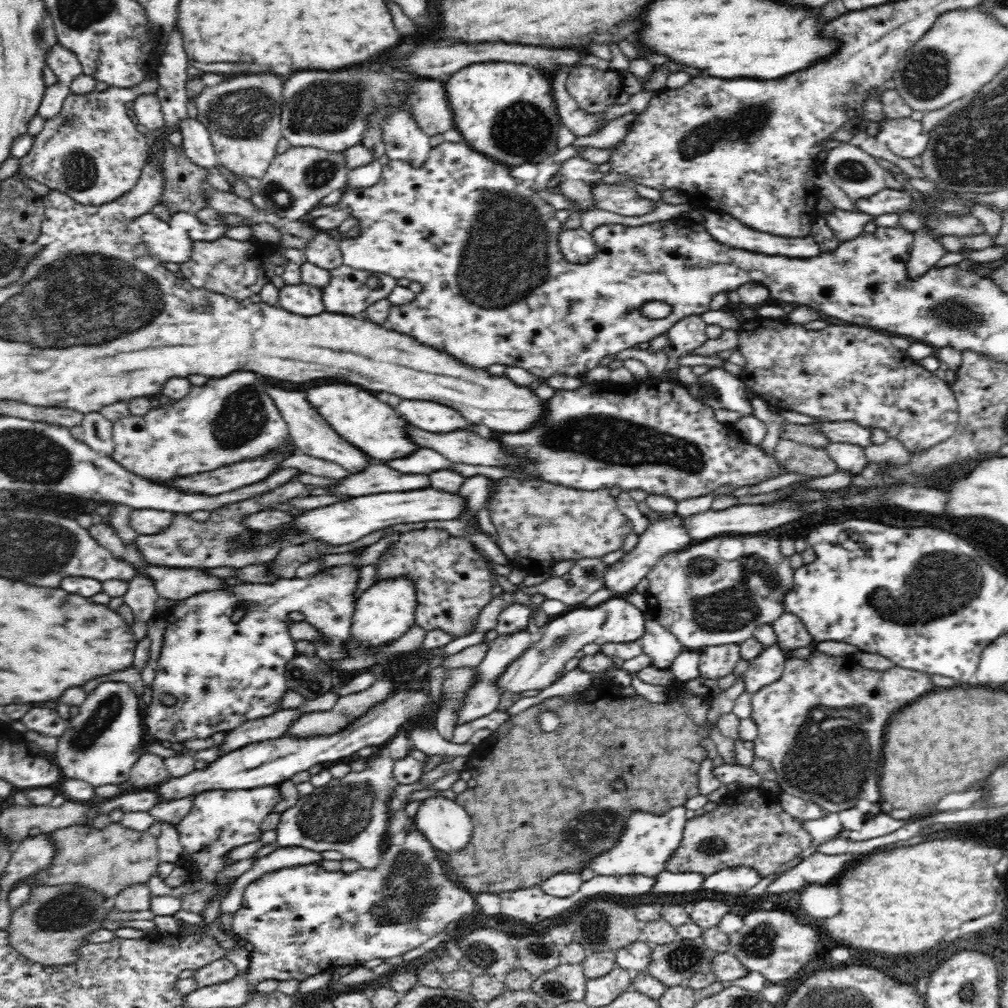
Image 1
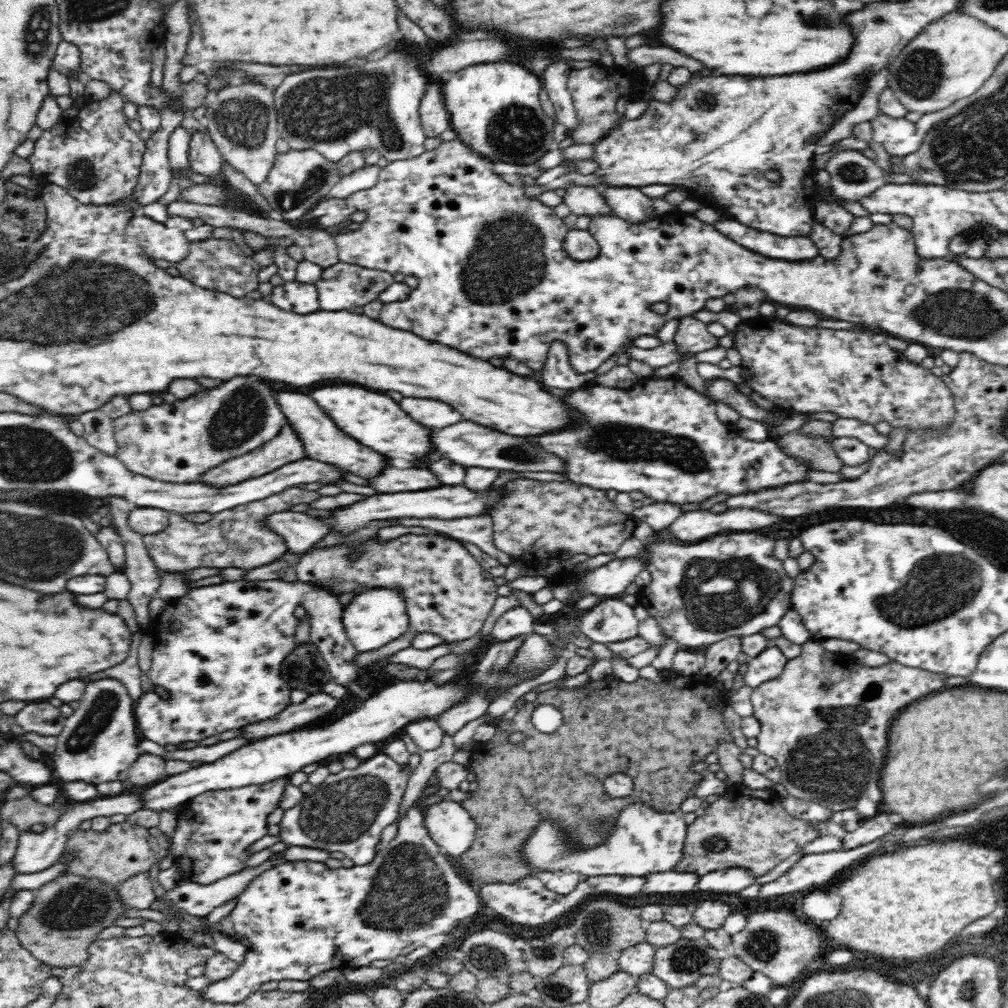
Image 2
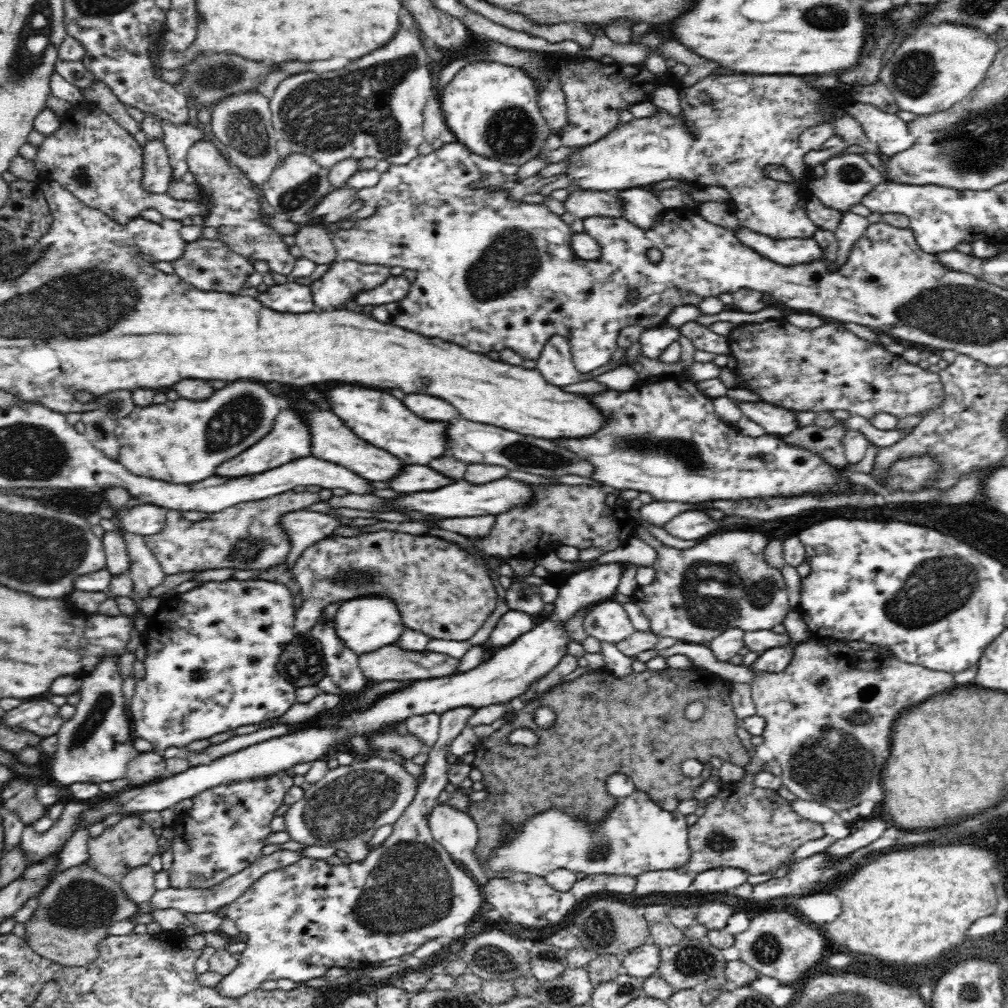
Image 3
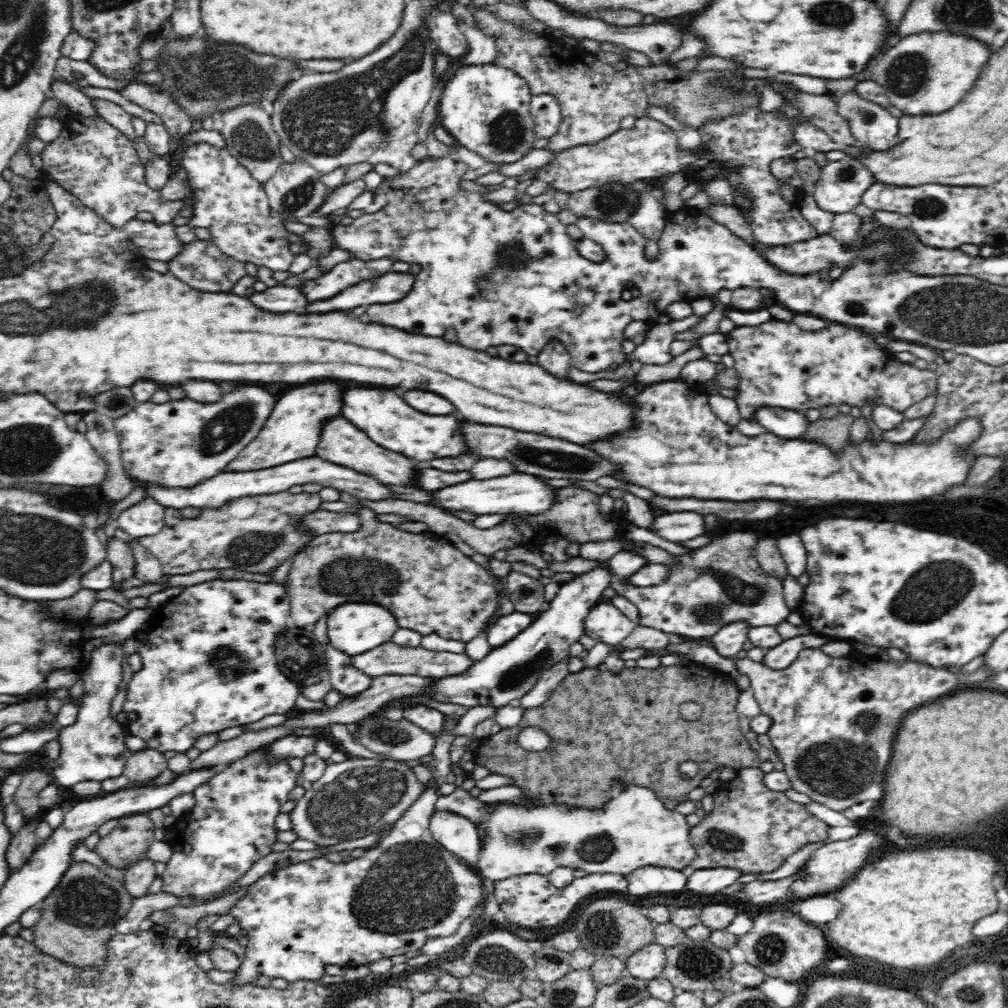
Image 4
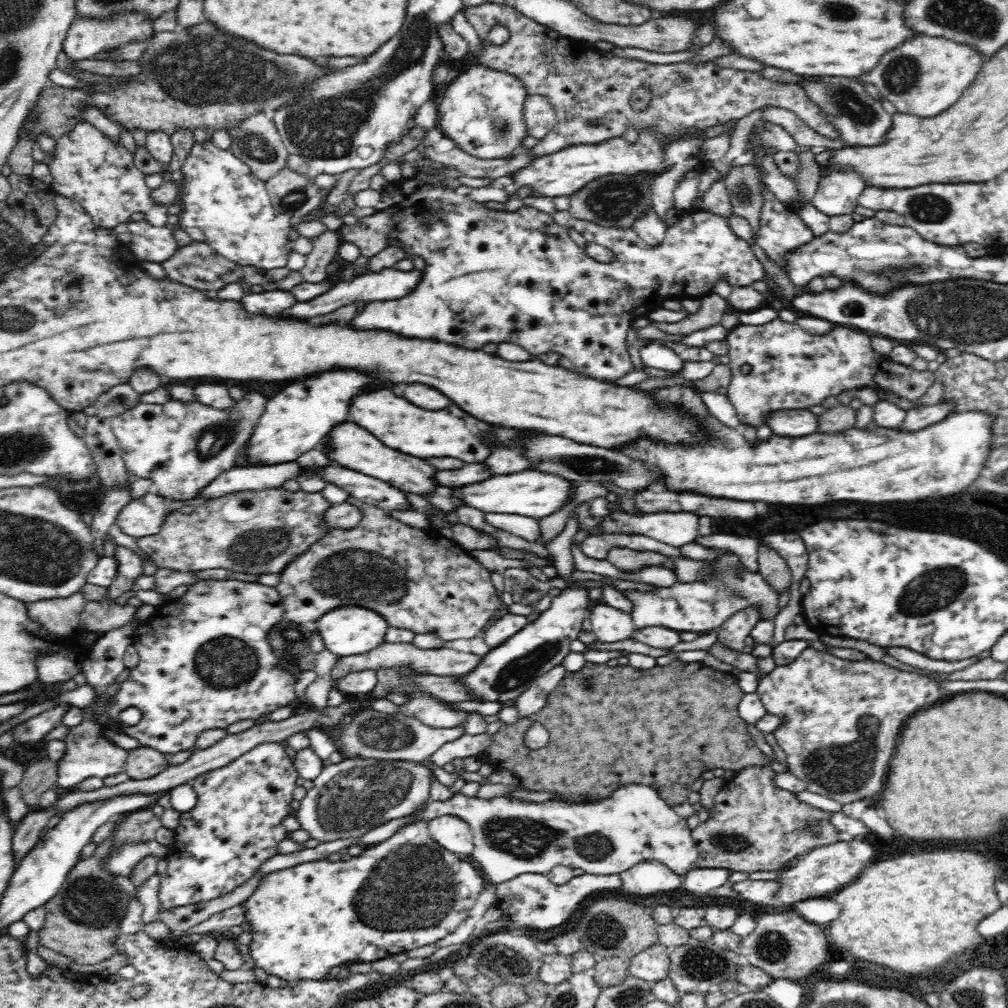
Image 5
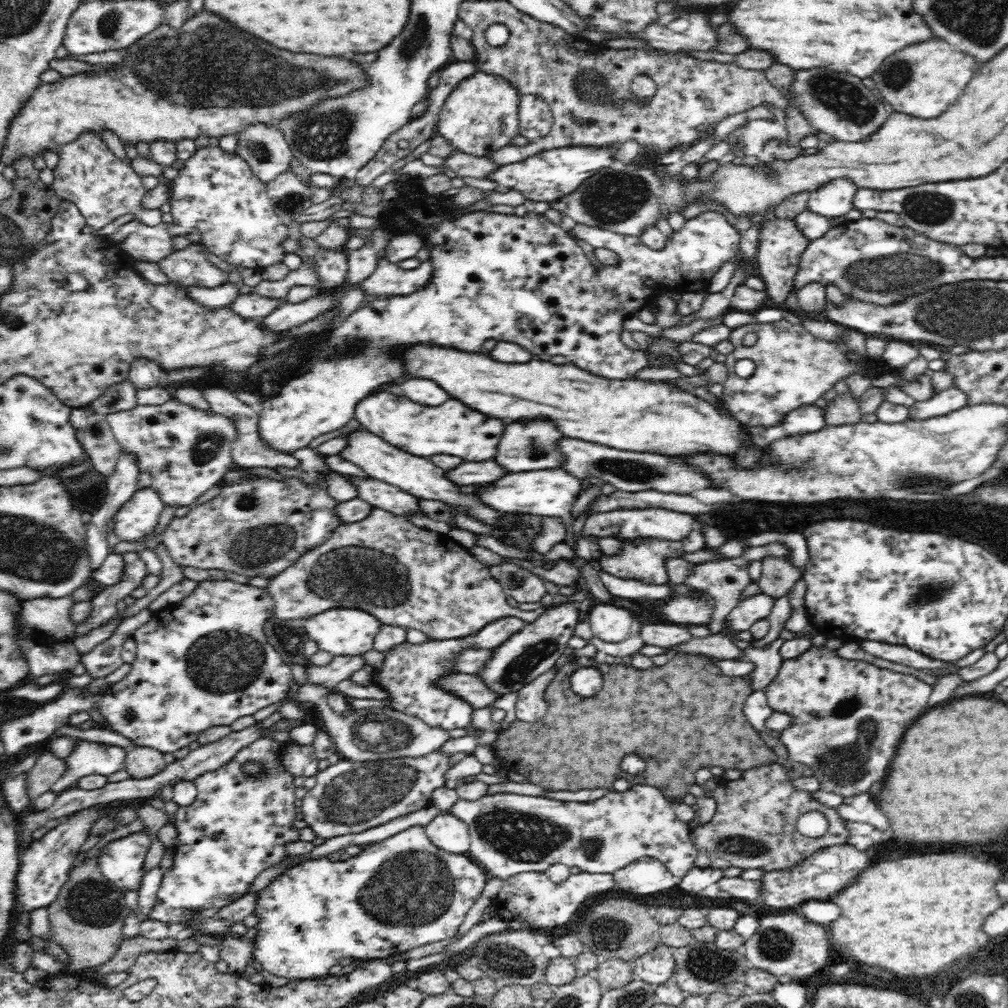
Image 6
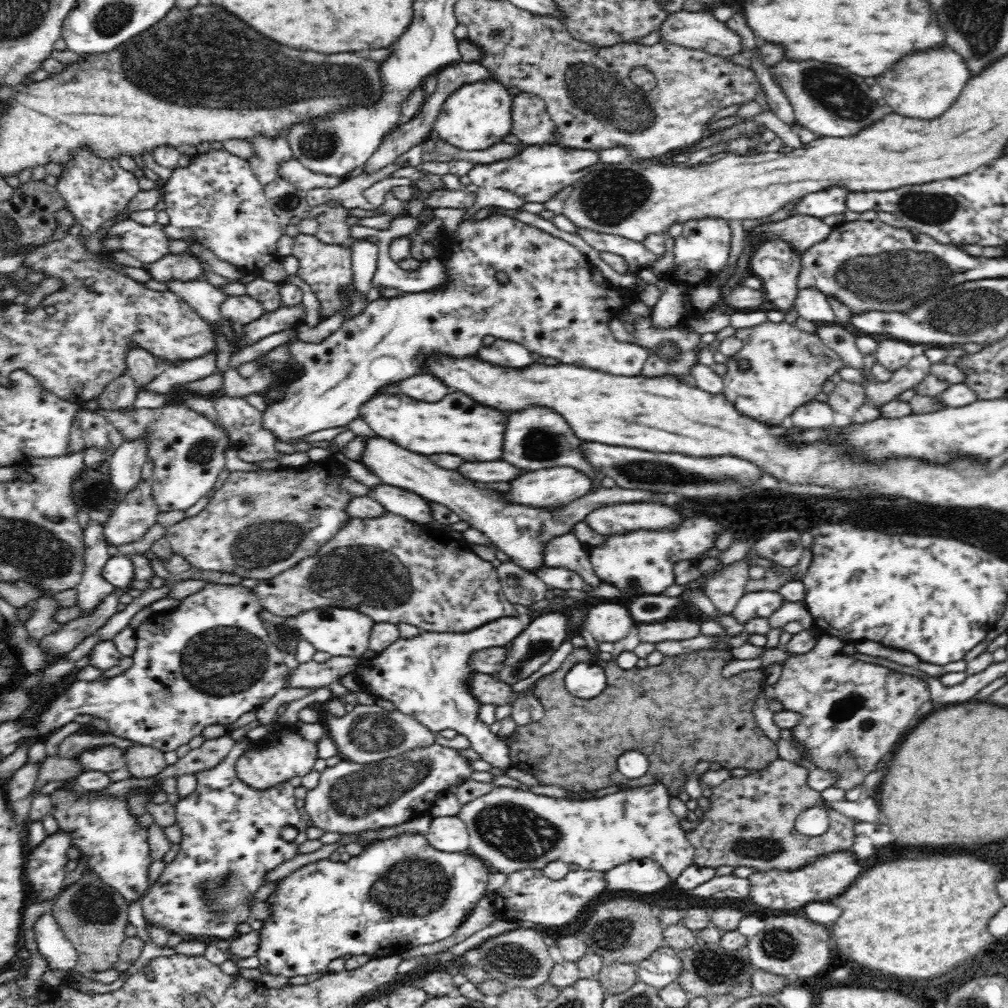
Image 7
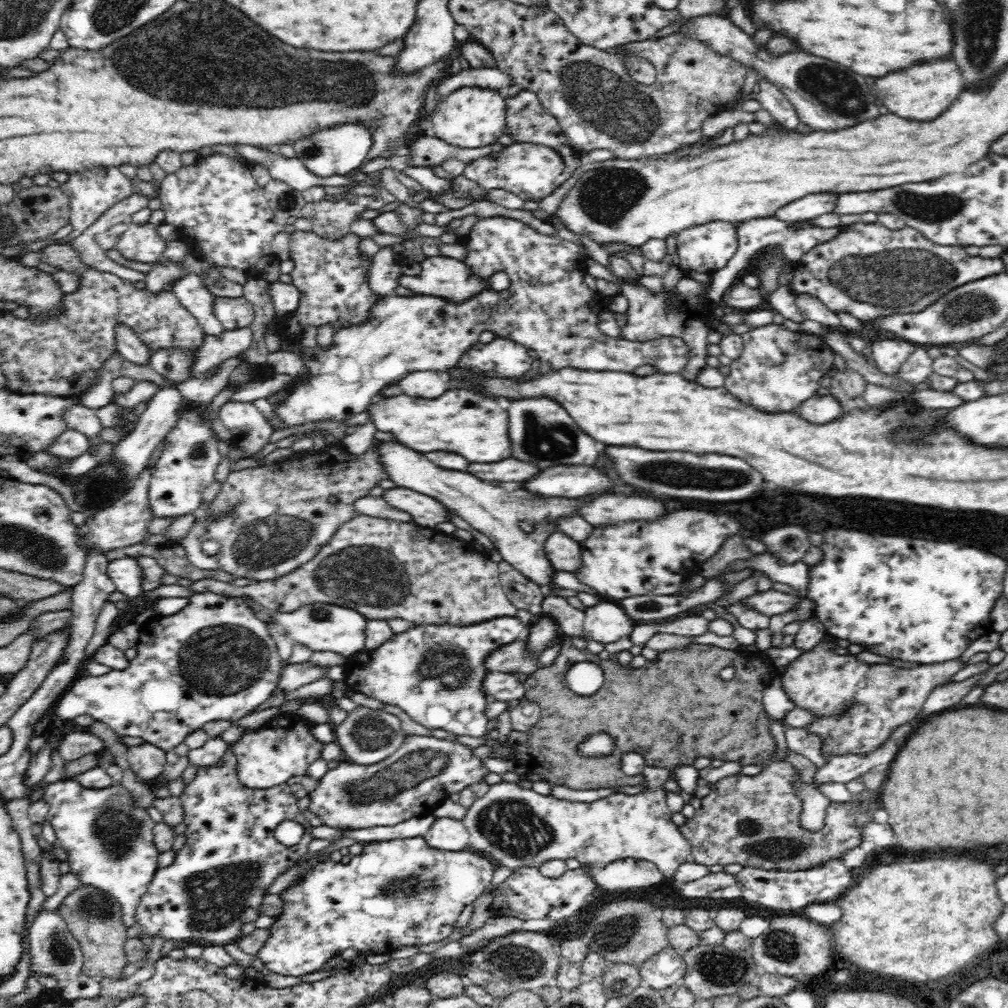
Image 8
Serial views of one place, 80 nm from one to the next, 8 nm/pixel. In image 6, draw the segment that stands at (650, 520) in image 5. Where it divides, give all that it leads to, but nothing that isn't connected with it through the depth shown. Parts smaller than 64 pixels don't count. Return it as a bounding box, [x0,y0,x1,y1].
[581,508,696,541]

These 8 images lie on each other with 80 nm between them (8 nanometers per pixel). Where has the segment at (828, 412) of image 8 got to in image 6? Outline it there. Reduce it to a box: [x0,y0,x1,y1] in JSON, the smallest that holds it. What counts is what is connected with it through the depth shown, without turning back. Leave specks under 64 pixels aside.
[779,405,825,437]

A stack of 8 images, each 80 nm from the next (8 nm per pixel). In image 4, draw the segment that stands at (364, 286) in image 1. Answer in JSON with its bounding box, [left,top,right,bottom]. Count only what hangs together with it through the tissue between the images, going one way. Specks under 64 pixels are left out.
[302,258,394,303]

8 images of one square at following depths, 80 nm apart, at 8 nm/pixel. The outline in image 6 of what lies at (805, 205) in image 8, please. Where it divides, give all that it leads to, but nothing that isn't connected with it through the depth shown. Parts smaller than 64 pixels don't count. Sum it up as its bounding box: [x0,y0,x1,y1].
[807,178,858,218]

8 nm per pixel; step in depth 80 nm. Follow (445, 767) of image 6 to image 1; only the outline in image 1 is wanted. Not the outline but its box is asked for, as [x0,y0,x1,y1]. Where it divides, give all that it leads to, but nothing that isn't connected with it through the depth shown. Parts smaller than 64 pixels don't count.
[277,755,397,869]

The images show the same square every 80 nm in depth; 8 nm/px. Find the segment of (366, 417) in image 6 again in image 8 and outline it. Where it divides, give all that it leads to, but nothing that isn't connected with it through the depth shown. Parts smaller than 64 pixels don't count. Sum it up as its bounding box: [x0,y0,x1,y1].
[366,390,510,462]

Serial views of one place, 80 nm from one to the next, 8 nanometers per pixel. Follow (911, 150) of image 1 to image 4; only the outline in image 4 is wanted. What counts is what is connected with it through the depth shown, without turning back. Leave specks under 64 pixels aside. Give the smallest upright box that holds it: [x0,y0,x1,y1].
[827,90,902,151]

